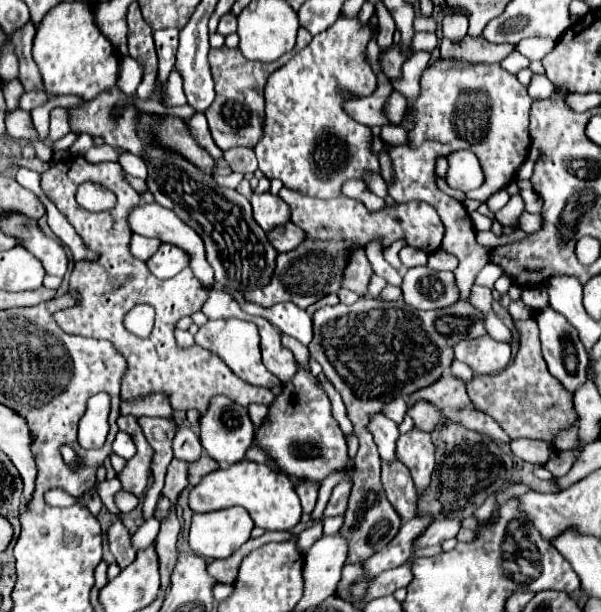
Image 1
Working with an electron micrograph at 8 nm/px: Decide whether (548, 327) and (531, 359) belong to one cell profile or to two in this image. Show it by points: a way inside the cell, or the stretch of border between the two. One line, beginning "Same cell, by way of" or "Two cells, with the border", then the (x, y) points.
Two cells, with the border (534, 317), (538, 324), (540, 349), (542, 349), (544, 361), (547, 363), (549, 372), (562, 385)

